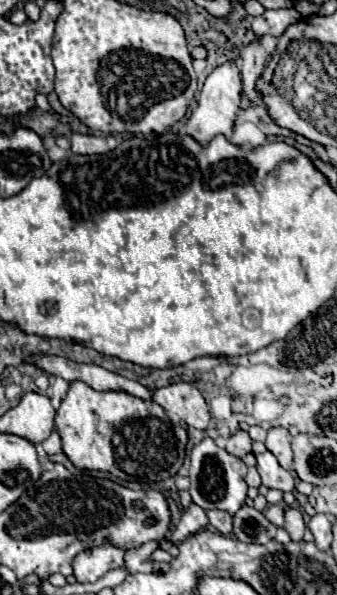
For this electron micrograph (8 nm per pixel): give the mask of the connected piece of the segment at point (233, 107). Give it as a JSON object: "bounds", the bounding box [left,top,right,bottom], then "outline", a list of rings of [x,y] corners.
{"bounds":[186,62,242,146],"outline":[[[228,62],[228,64],[218,66],[204,82],[204,88],[202,88],[200,98],[198,98],[198,106],[196,106],[196,110],[190,114],[190,118],[186,122],[186,132],[200,146],[208,146],[208,142],[218,134],[230,138],[236,114],[240,110],[240,92],[242,92],[242,80],[240,80],[236,64]]]}

